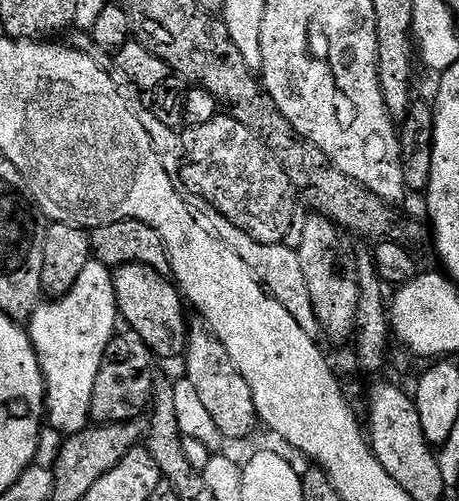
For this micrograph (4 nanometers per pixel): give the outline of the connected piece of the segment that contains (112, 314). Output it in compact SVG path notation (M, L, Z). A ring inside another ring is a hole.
M91 260L84 264L76 284L61 298L46 300L28 323L30 342L38 353L38 363L46 378L45 421L62 436L91 425L92 388L106 361L106 349L120 326L118 301L111 267Z

